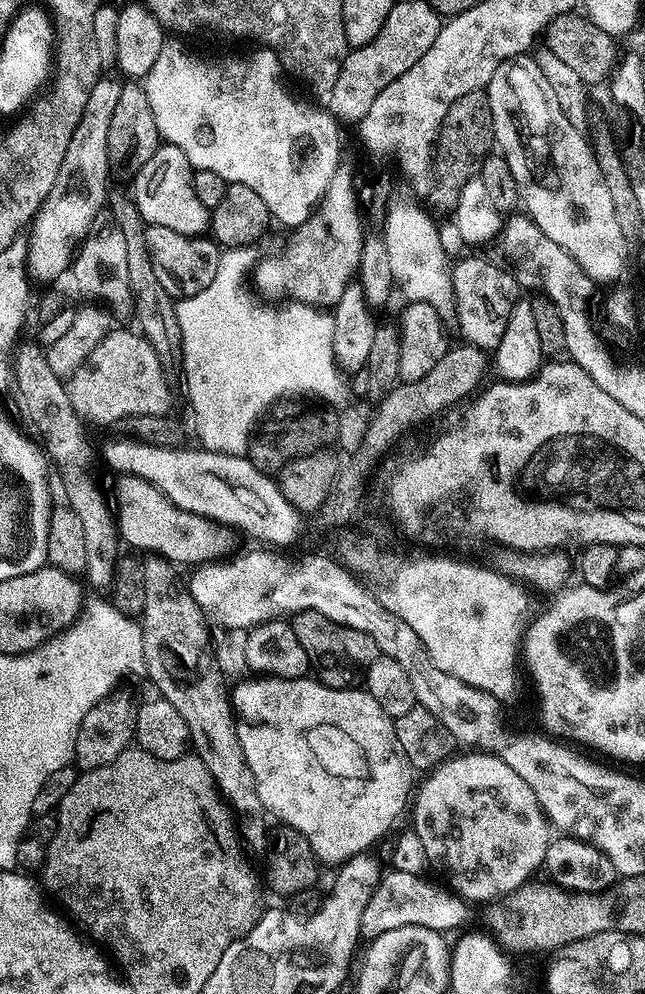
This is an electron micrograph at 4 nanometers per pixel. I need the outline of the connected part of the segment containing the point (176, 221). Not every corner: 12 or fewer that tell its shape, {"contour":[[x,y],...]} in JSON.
{"contour":[[164,142],[130,195],[145,225],[202,236],[192,163]]}

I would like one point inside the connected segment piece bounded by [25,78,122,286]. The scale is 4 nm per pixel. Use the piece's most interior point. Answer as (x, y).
(62, 222)

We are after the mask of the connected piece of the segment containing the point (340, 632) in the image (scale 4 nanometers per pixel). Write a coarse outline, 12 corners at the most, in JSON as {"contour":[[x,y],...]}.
{"contour":[[318,610],[290,623],[329,686],[359,681],[382,654],[370,634]]}

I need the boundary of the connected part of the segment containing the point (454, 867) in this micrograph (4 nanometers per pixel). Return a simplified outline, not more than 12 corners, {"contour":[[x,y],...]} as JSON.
{"contour":[[484,750],[411,803],[429,865],[468,902],[544,868],[548,817]]}

